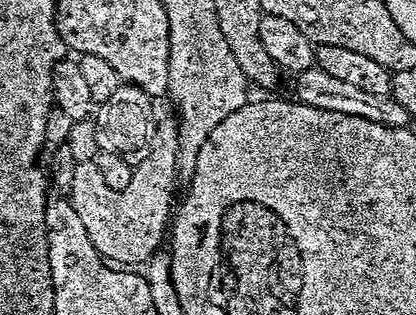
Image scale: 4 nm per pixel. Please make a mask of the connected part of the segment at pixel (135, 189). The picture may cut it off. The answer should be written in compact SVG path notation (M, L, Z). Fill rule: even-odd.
M158 119L155 138L151 142L151 154L147 154L147 158L143 158L143 162L135 165L131 182L121 192L111 190L107 186L107 182L103 182L99 170L92 163L74 163L72 165L73 177L71 186L67 190L67 199L73 203L75 214L79 214L79 219L87 229L87 238L91 238L95 250L99 250L99 254L114 265L144 265L153 257L154 252L162 247L163 241L166 239L167 229L171 224L171 209L175 204L173 183L179 180L177 155L180 148L177 128L178 121L176 119Z

